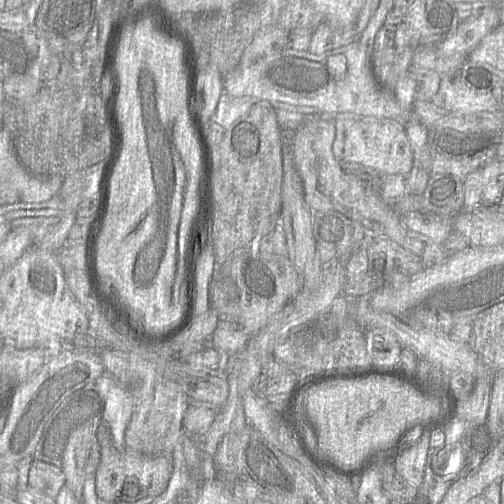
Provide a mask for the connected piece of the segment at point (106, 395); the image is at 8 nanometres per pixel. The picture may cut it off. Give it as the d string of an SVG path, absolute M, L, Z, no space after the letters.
M105 371L94 381L94 386L95 390L98 392L99 396L104 402L104 410L102 413L101 422L105 422L107 424L114 446L119 451L125 451L126 446L124 442L124 433L133 411L132 396L124 389L119 387L114 378L112 378L112 376L107 374Z

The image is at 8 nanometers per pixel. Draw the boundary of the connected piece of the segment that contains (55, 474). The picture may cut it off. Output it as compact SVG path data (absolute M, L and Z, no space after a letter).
M41 461L31 463L28 473L29 487L55 500L64 485L65 475L59 468Z

